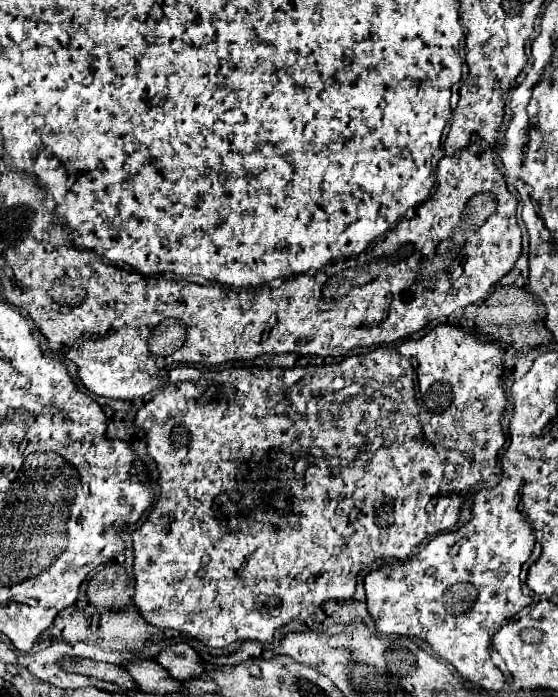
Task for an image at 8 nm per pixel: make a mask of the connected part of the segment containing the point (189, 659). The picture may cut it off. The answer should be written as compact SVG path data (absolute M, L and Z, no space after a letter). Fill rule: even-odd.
M174 644L162 650L156 658L160 666L164 666L176 680L192 680L204 674L202 662L196 658L196 652L188 644Z

